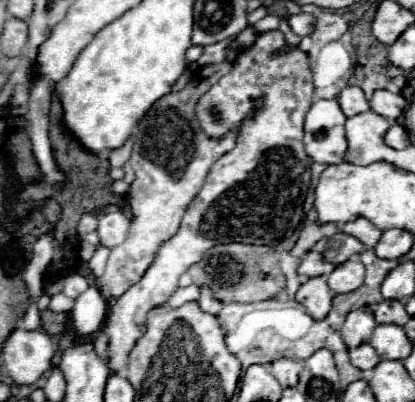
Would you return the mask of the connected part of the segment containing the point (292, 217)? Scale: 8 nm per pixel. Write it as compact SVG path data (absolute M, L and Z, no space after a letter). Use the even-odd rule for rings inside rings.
M279 30L259 34L255 44L249 50L239 50L233 62L233 70L225 74L215 86L211 86L211 90L207 90L197 102L195 116L201 124L209 124L213 120L211 108L217 108L223 118L243 118L237 128L237 146L213 164L213 168L207 174L207 182L203 184L201 192L189 204L179 232L169 242L163 242L161 250L157 252L157 258L153 260L145 276L137 284L133 284L121 298L117 298L115 304L111 306L111 312L105 322L105 334L109 338L107 364L113 374L127 368L133 346L147 330L149 310L167 304L171 294L179 288L177 286L179 276L187 268L191 268L195 262L199 262L209 248L213 248L215 244L225 244L225 242L275 246L285 236L291 236L295 228L301 224L303 202L305 202L305 194L307 194L309 180L311 180L311 172L309 172L311 158L305 154L301 134L303 134L305 114L309 106L313 104L313 80L311 80L311 68L309 68L307 54L301 52L299 48L293 48L287 54L279 54L271 58L271 50L277 52L283 48L285 48L285 38Z

